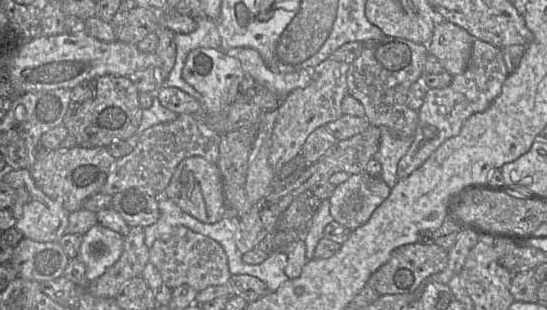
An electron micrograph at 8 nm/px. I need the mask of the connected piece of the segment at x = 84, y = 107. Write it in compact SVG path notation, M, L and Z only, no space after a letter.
M107 74L86 80L71 89L71 100L63 118L68 134L77 140L77 146L84 148L107 147L111 143L126 140L138 129L142 119L142 106L138 99L139 90L128 76Z

